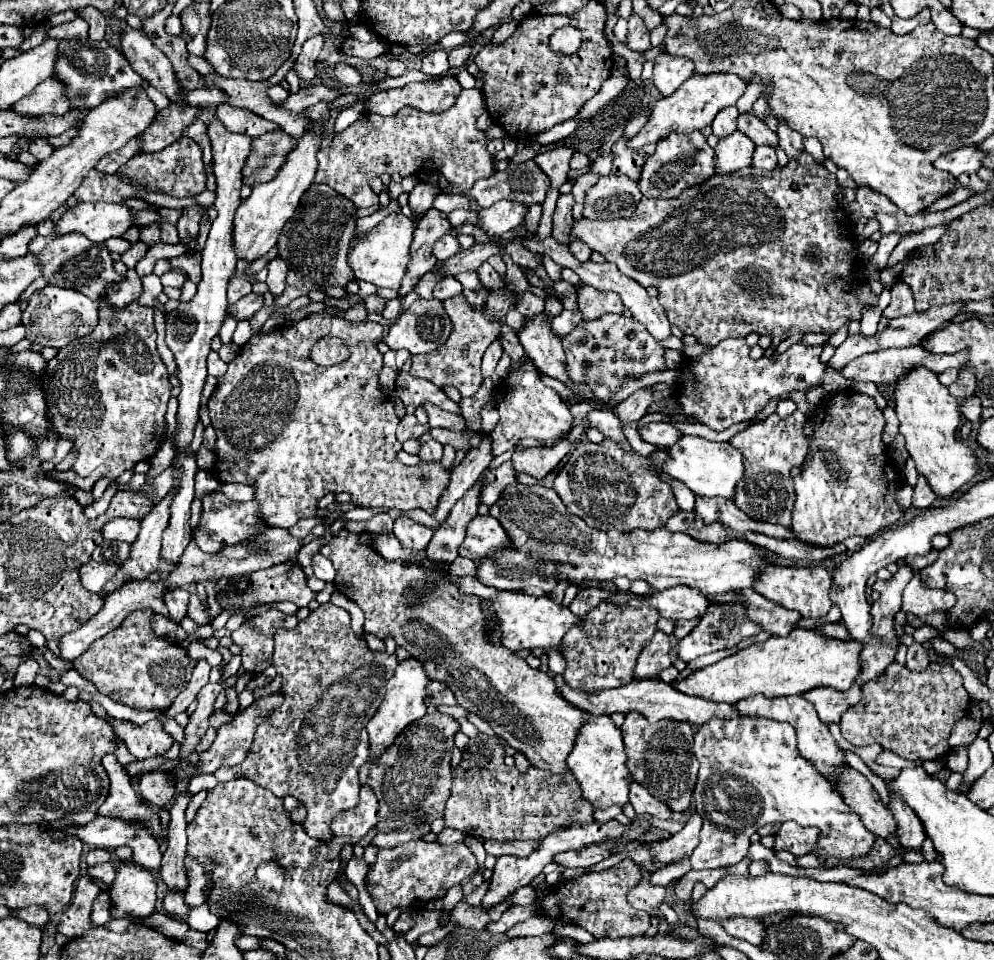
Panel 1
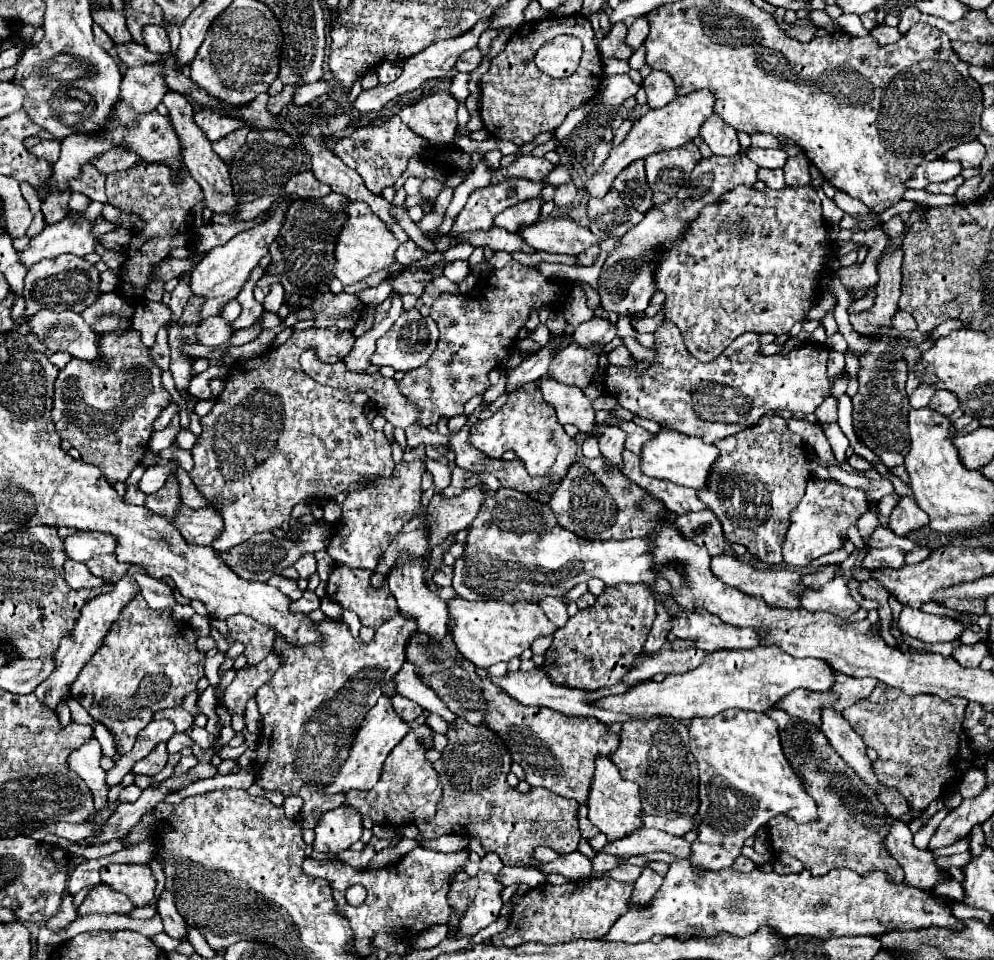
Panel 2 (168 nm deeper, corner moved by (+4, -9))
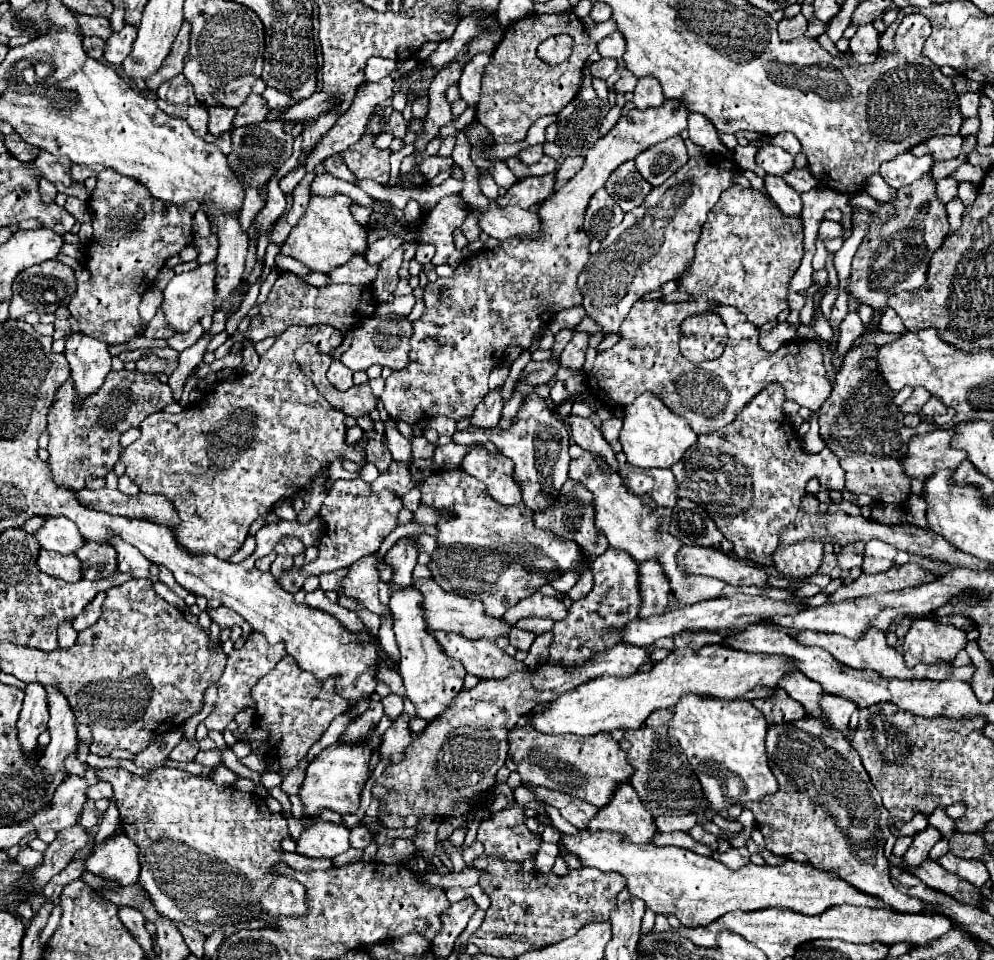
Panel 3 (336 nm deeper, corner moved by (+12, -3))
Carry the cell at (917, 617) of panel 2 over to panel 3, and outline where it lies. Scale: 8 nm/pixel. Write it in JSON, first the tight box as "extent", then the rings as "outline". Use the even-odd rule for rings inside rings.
{"extent":[903,617,967,667],"outline":[[[915,617],[903,643],[903,657],[907,667],[919,663],[951,663],[953,657],[965,649],[967,637],[955,625],[935,623],[927,617]]]}

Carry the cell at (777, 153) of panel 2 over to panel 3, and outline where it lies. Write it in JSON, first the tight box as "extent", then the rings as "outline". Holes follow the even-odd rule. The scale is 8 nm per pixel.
{"extent":[755,145,793,177],"outline":[[[775,145],[759,149],[759,153],[755,155],[755,161],[767,173],[773,173],[777,177],[783,177],[787,171],[793,169],[793,157],[785,149],[775,147]]]}

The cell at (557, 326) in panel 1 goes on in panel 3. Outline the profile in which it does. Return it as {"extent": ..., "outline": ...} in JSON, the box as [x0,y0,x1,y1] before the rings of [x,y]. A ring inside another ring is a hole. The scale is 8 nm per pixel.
{"extent":[471,389,503,429],"outline":[[[501,389],[489,391],[485,401],[481,405],[477,405],[477,409],[471,417],[471,425],[479,427],[479,429],[495,429],[501,419],[501,409],[503,409]]]}

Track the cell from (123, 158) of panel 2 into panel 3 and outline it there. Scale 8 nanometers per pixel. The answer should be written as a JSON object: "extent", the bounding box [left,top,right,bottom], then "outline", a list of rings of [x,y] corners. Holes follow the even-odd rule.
{"extent":[71,165,95,183],"outline":[[[71,165],[71,179],[75,181],[75,183],[79,183],[79,181],[85,181],[87,177],[91,177],[95,171],[91,171],[87,165]]]}

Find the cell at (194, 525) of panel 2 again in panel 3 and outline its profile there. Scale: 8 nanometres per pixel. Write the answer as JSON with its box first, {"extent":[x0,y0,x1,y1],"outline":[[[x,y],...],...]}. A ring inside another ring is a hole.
{"extent":[77,487,177,525],"outline":[[[101,487],[101,489],[81,489],[77,491],[79,501],[89,507],[97,509],[109,515],[121,515],[129,519],[141,519],[141,517],[151,517],[157,523],[165,525],[177,525],[177,511],[165,497],[161,495],[149,495],[149,493],[137,493],[137,495],[125,495],[117,489]]]}

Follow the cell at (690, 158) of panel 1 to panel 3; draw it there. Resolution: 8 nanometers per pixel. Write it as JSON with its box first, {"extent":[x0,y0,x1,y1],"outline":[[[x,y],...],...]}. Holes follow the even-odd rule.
{"extent":[635,135,687,185],"outline":[[[679,135],[665,139],[649,149],[645,153],[639,153],[635,159],[637,171],[643,175],[643,179],[651,185],[661,185],[667,181],[681,165],[687,161],[687,149]]]}

